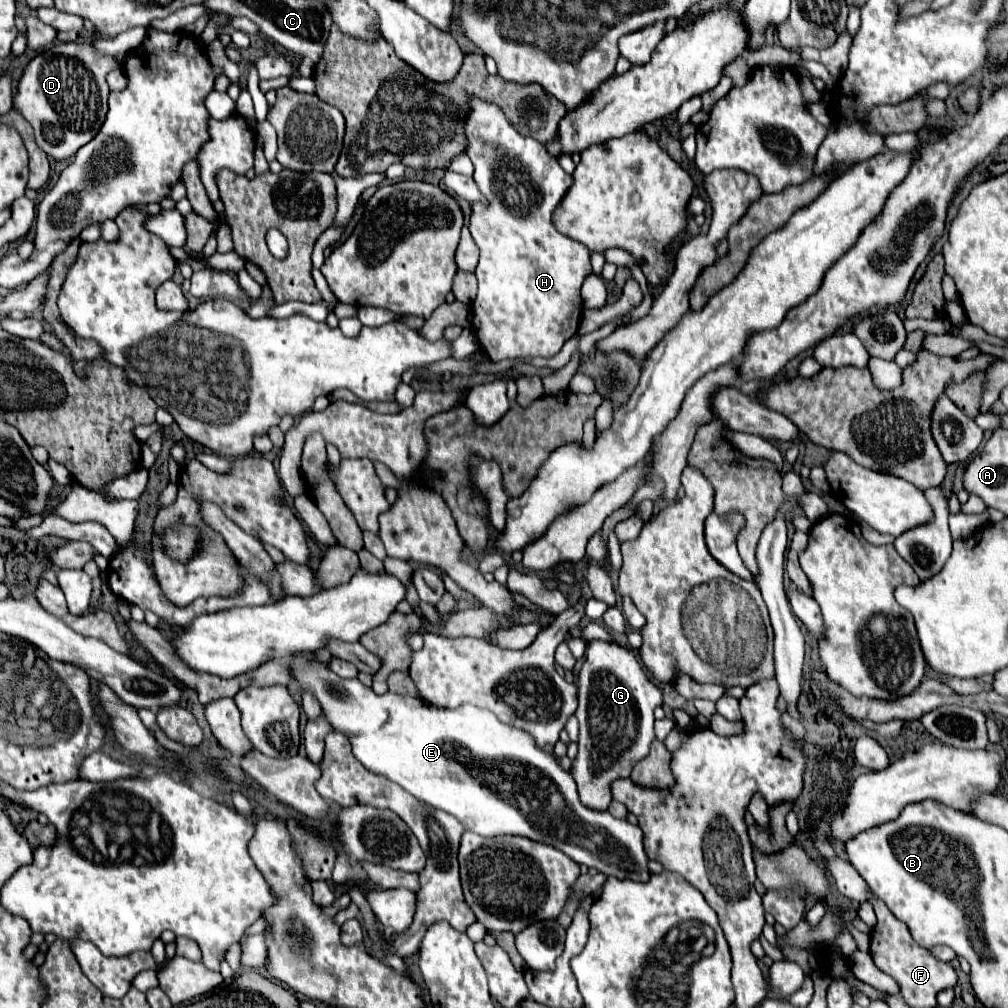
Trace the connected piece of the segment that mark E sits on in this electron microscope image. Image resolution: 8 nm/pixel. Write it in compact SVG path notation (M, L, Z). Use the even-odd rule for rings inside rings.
M297 652L297 654L289 654L287 658L283 658L283 664L289 668L289 674L293 678L293 682L297 684L297 692L299 694L305 694L305 692L311 692L317 702L321 704L321 710L323 710L323 716L327 718L327 722L333 726L333 730L345 734L351 742L351 748L353 748L353 754L355 758L373 774L381 774L385 778L389 778L391 782L399 784L401 788L405 788L409 794L413 794L417 800L421 802L427 802L429 806L433 808L439 808L451 816L455 816L465 830L469 832L475 832L475 834L481 834L481 836L499 836L499 834L519 834L519 836L527 836L531 840L537 840L537 842L547 842L551 846L555 846L557 850L563 850L569 858L573 858L577 864L585 864L589 868L597 868L599 872L603 872L605 876L617 876L617 878L631 878L631 880L637 880L637 882L645 882L647 876L649 876L649 868L647 868L647 854L643 850L643 842L641 842L641 828L639 826L633 826L629 824L627 820L617 820L613 818L609 812L595 812L595 810L587 810L579 798L577 798L577 790L575 790L575 782L571 778L569 772L565 772L557 762L555 758L551 758L549 754L543 754L535 742L531 742L531 738L527 738L527 734L523 734L523 730L515 730L513 726L507 726L503 722L499 722L495 718L495 714L491 714L489 710L483 710L483 708L475 708L471 704L463 704L455 710L447 710L447 708L437 708L433 704L425 704L417 698L411 698L411 696L401 696L401 694L393 694L393 692L387 692L387 694L381 694L377 696L373 692L373 688L365 686L359 678L341 678L337 676L327 664L323 664L315 652ZM615 852L621 852L621 856L611 862L611 856L615 856Z

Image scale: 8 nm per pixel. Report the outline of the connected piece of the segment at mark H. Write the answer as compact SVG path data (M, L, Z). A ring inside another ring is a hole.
M471 98L471 114L469 114L469 120L467 120L467 136L469 136L469 148L467 148L467 156L471 158L473 166L475 166L475 172L473 172L473 178L479 186L479 190L489 198L489 206L481 206L481 204L475 204L473 206L473 212L471 212L471 224L469 224L469 230L471 230L471 236L473 240L477 242L477 246L481 248L481 260L479 260L479 266L475 270L475 276L479 280L479 292L477 292L477 298L475 298L475 306L473 308L473 328L475 328L475 334L477 334L477 340L479 340L479 346L481 350L493 360L493 362L499 362L499 360L513 360L513 358L523 358L523 356L543 356L543 358L551 358L555 356L561 346L565 344L565 340L569 340L571 336L575 336L577 328L579 328L579 320L581 320L581 312L583 312L583 300L581 300L581 284L583 284L583 278L591 272L591 250L587 246L583 246L581 242L575 242L571 236L565 236L561 234L553 222L551 222L551 212L555 210L557 202L563 198L565 190L569 190L571 186L571 176L565 174L565 170L559 166L557 158L551 158L549 154L545 154L545 146L533 138L525 138L521 134L517 134L513 130L513 126L507 122L507 118L501 114L499 108L495 108L495 104L489 104L489 102L483 102L483 100L477 100L477 98Z

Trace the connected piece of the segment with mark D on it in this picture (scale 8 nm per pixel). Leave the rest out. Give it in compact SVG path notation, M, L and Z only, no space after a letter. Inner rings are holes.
M69 42L39 52L25 68L13 106L33 126L35 140L55 160L71 158L85 146L105 122L107 114L107 72L119 68L115 56L103 56L91 42Z

